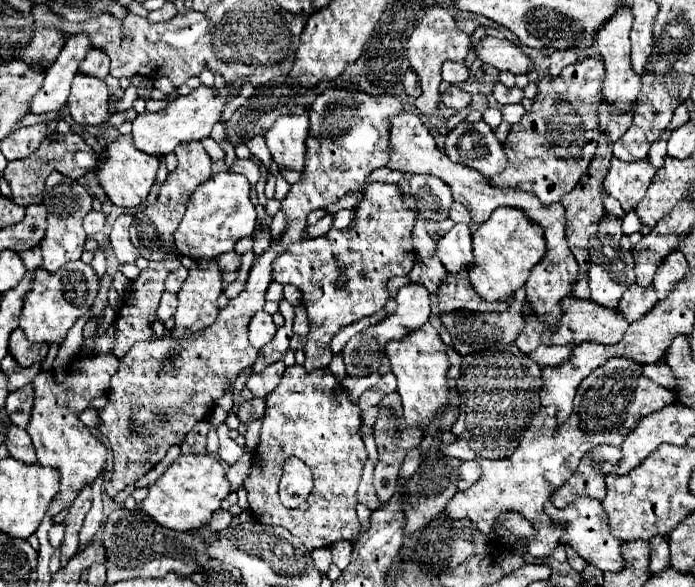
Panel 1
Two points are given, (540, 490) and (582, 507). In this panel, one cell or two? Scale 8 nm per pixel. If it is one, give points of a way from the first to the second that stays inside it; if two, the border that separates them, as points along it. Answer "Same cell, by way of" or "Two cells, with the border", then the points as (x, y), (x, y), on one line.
Two cells, with the border (552, 499), (546, 501), (544, 509), (547, 516), (556, 525), (563, 525), (565, 527), (563, 537), (559, 538), (560, 544)

